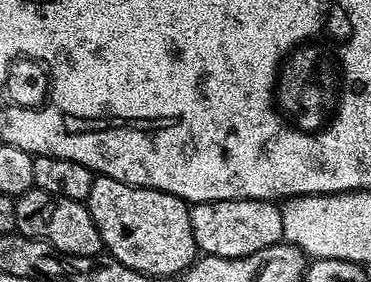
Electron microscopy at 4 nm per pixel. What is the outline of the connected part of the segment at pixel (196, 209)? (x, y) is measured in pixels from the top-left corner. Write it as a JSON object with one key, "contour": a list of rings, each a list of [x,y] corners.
{"contour":[[[270,199],[206,201],[191,204],[188,212],[196,250],[205,255],[241,259],[250,253],[267,251],[270,245],[281,242],[284,237],[280,207]]]}

